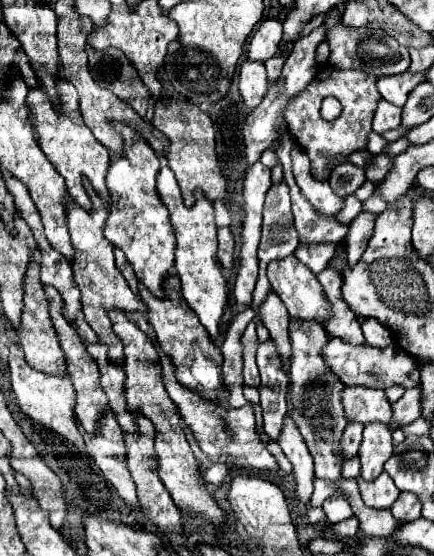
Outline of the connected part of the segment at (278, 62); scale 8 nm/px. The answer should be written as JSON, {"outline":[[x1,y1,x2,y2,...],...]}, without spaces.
{"outline":[[283,48,283,50,279,50,279,52,277,52,277,56,275,56,275,58,269,58,269,60,265,62,269,82,273,82,273,80,277,80,277,78,281,76,281,68,283,68,283,62,285,62,285,58,287,58,287,56,289,56,289,50,287,50,287,48]]}

